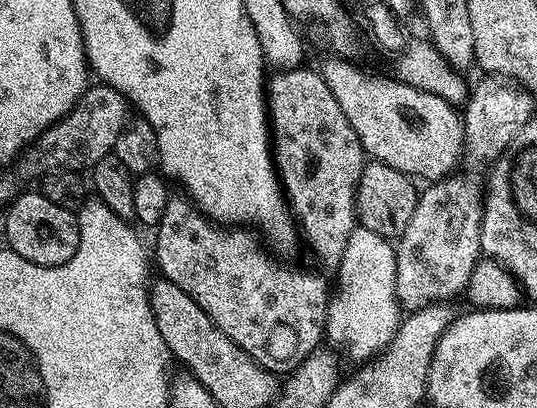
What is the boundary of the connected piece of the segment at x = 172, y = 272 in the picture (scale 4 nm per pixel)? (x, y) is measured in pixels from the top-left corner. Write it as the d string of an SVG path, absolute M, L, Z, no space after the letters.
M170 196L167 211L163 211L163 219L155 226L155 265L161 268L160 276L175 283L175 287L183 287L183 291L187 291L187 295L191 295L191 299L195 299L195 303L207 311L215 327L219 327L223 335L233 340L249 357L254 357L263 368L278 375L292 373L322 344L331 285L309 269L284 265L281 262L284 260L274 256L256 232L245 227L226 227L210 221L188 196L180 196Z

